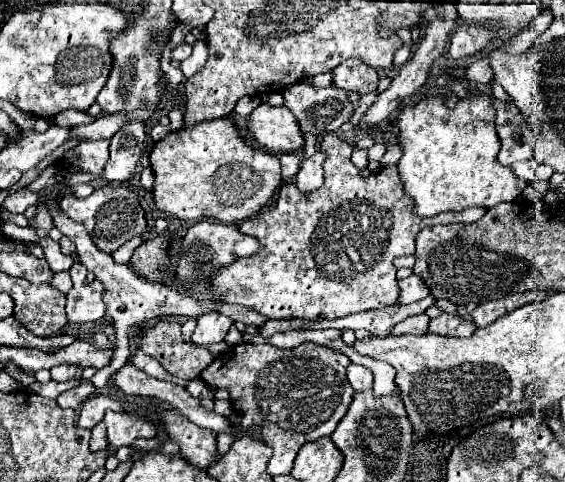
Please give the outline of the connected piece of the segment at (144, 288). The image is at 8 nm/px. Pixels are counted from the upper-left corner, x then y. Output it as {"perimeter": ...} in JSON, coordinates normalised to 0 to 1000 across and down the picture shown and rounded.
{"perimeter":[[[85,411],[85,436],[92,440],[96,469],[99,469],[117,494],[124,494],[124,498],[131,502],[135,523],[138,523],[138,531],[142,531],[142,544],[145,544],[156,560],[163,560],[166,573],[188,593],[188,610],[184,610],[184,614],[188,614],[188,635],[191,635],[188,647],[191,647],[195,660],[202,664],[205,705],[209,705],[209,710],[205,710],[205,722],[209,722],[209,726],[202,726],[202,739],[198,739],[198,747],[195,747],[195,759],[177,763],[177,768],[163,780],[163,793],[170,797],[170,805],[188,801],[188,793],[195,788],[195,780],[198,780],[202,772],[209,772],[209,768],[223,755],[223,743],[227,743],[223,680],[234,676],[234,672],[241,672],[241,668],[255,668],[255,664],[265,664],[265,660],[287,656],[287,651],[322,651],[322,656],[343,660],[343,656],[350,656],[350,651],[358,651],[358,647],[365,647],[365,643],[375,643],[375,639],[396,647],[396,651],[407,656],[414,668],[421,668],[421,664],[432,668],[435,676],[453,676],[453,680],[457,680],[457,676],[467,676],[467,672],[474,668],[471,656],[457,651],[453,643],[435,643],[435,635],[421,635],[421,631],[396,631],[396,635],[354,631],[354,627],[347,627],[347,622],[340,622],[340,618],[329,618],[329,614],[322,614],[322,610],[312,610],[301,593],[276,589],[276,585],[258,585],[258,581],[248,577],[230,552],[202,548],[202,539],[198,539],[195,527],[173,519],[173,515],[166,510],[166,502],[159,498],[159,490],[152,485],[152,473],[149,473],[145,465],[127,461],[127,456],[124,456],[120,448],[113,448],[110,440],[99,440],[99,423],[96,423],[92,411]]]}

